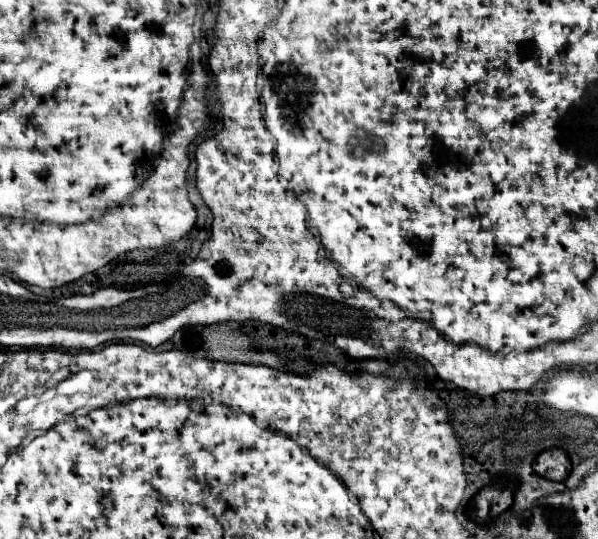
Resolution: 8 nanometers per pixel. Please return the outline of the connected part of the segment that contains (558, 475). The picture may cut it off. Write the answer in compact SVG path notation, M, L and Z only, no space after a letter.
M553 448L553 450L541 452L535 458L533 470L541 478L547 478L547 480L553 480L553 482L563 482L567 478L567 474L571 472L571 462L569 462L569 458L563 450Z

